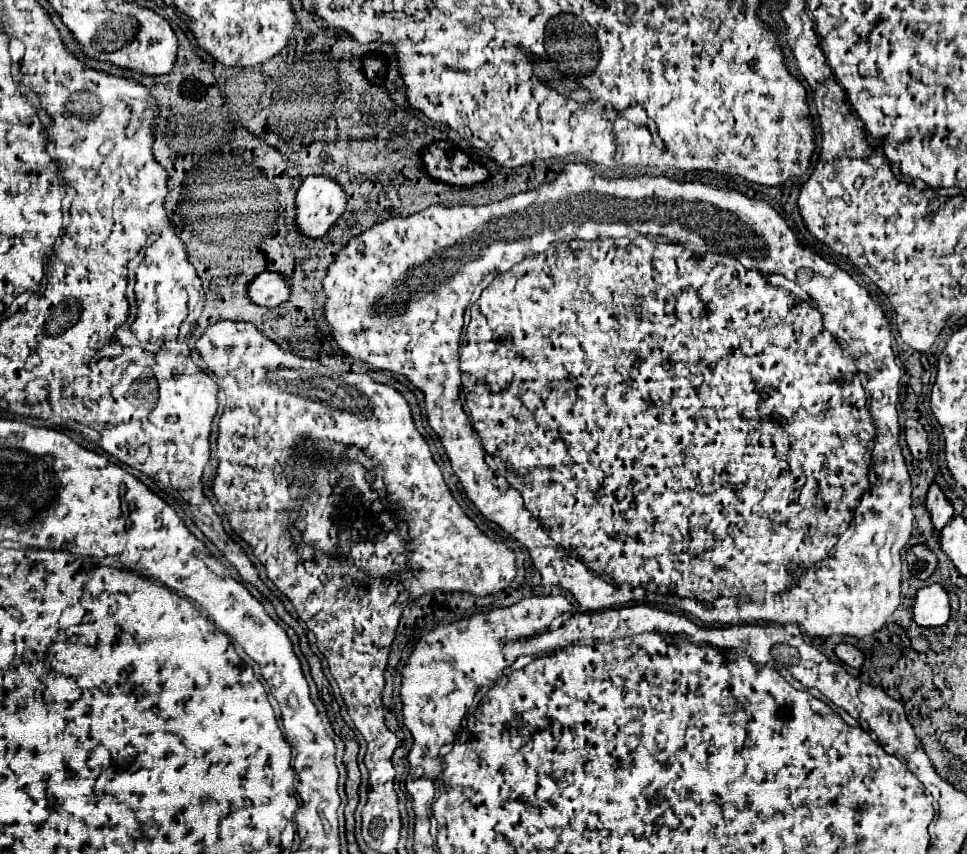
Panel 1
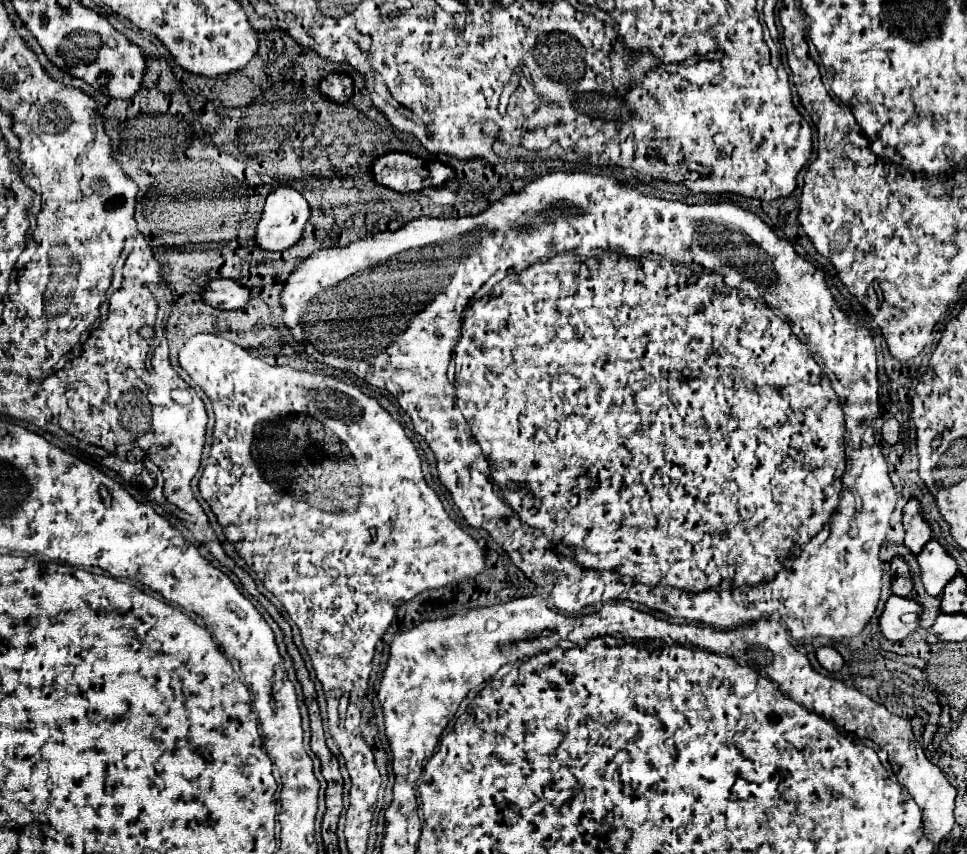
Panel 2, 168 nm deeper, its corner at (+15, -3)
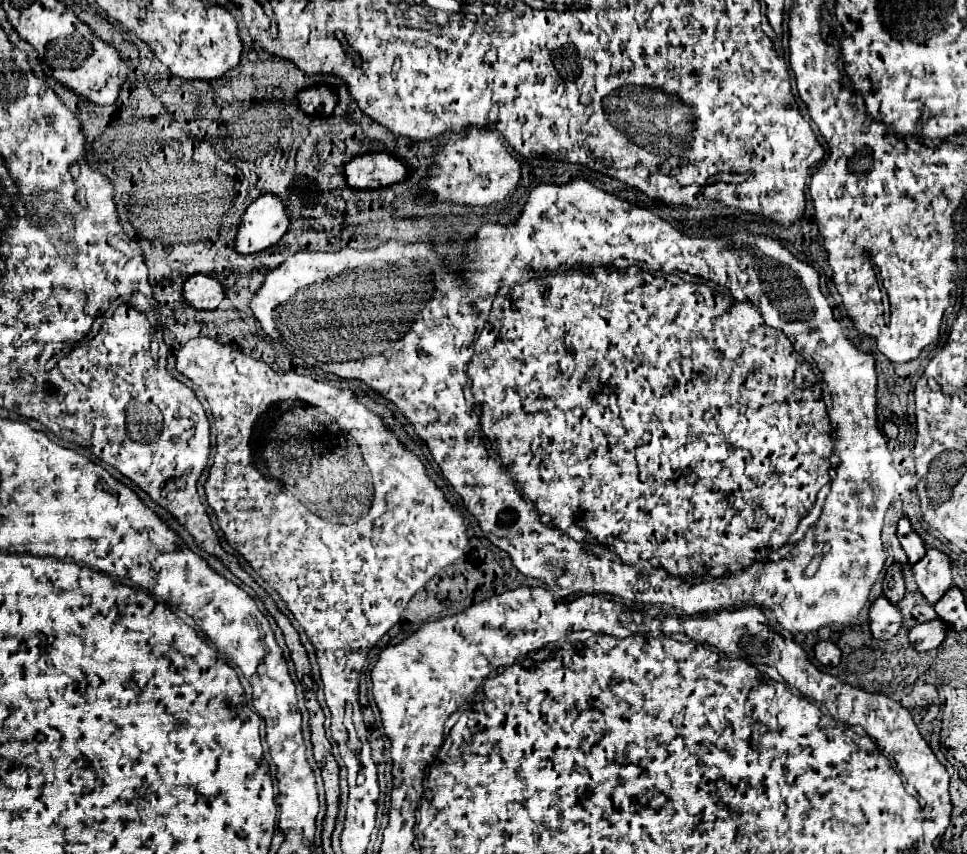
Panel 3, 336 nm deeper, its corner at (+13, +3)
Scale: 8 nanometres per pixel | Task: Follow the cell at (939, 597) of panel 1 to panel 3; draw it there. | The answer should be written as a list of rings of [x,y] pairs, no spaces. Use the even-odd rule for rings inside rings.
[[[880,596],[870,606],[870,630],[878,640],[890,640],[902,628],[900,606]]]

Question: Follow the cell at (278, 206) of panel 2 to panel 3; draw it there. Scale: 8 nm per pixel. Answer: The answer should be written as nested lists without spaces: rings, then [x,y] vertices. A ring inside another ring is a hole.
[[[260,194],[246,210],[236,236],[236,250],[242,254],[262,252],[282,240],[290,226],[286,202],[278,194]]]

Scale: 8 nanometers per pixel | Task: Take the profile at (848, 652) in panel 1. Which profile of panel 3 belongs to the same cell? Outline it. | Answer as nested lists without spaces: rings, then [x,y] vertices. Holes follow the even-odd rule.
[[[818,642],[814,646],[814,656],[824,666],[838,666],[840,662],[840,650],[832,642]]]

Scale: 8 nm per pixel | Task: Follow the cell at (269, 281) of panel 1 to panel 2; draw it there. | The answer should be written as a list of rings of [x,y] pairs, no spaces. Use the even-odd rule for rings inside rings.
[[[224,278],[210,280],[202,288],[200,296],[208,306],[214,306],[220,310],[238,310],[252,298],[248,288],[244,288],[242,284],[236,284],[234,280],[224,280]]]

